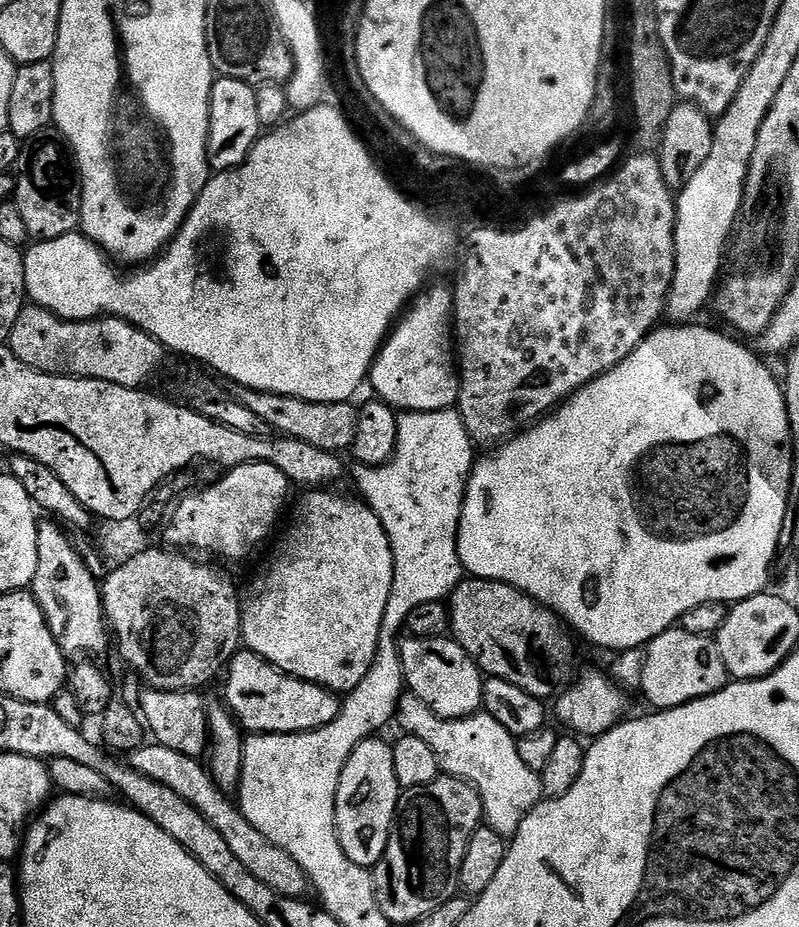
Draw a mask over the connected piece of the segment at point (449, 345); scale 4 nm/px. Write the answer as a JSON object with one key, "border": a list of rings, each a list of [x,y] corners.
{"border":[[[425,287],[396,321],[387,340],[380,347],[376,361],[372,363],[370,385],[376,391],[373,393],[392,408],[404,412],[437,412],[443,408],[452,408],[460,393],[458,356],[454,351],[452,292],[449,289],[432,287]]]}

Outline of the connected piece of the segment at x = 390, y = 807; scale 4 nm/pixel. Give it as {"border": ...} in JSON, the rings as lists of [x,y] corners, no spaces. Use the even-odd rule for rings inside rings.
{"border":[[[373,738],[363,740],[350,754],[342,770],[336,795],[336,829],[342,842],[342,850],[350,862],[373,869],[384,857],[388,834],[396,819],[396,804],[400,801],[401,787],[394,774],[394,754],[389,741]]]}

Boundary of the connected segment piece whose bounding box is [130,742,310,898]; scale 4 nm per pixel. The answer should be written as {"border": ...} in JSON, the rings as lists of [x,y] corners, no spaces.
{"border":[[[148,742],[131,753],[130,763],[134,770],[138,770],[146,778],[152,778],[154,782],[160,782],[162,786],[174,790],[178,798],[184,798],[198,814],[202,814],[202,818],[206,818],[206,822],[210,822],[210,826],[214,826],[214,830],[222,834],[222,839],[237,856],[238,862],[242,862],[242,866],[246,866],[246,870],[250,870],[250,874],[254,874],[258,882],[270,886],[270,890],[283,896],[304,898],[309,895],[308,876],[298,866],[298,862],[294,862],[294,858],[290,858],[286,850],[274,846],[274,842],[258,834],[254,826],[244,823],[244,816],[240,813],[239,807],[233,801],[232,804],[228,801],[231,799],[213,783],[207,767],[197,757],[178,754],[178,750],[170,750],[161,744]]]}

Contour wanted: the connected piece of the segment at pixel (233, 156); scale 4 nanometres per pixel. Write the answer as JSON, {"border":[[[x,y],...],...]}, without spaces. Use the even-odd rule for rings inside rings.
{"border":[[[229,76],[213,79],[210,94],[210,134],[208,135],[209,169],[213,173],[218,173],[240,167],[261,135],[256,88]]]}

